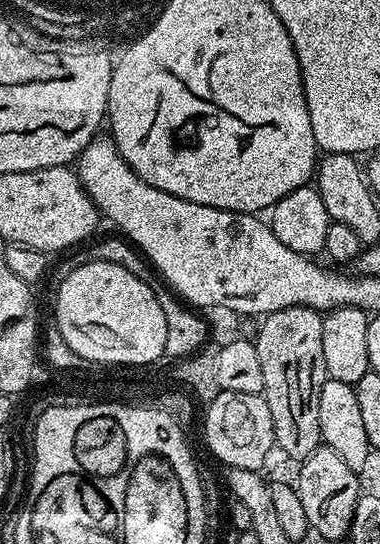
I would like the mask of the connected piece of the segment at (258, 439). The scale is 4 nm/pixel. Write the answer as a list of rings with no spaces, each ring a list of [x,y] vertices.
[[[220,390],[213,401],[204,406],[205,410],[205,445],[229,469],[264,470],[269,452],[275,449],[275,423],[272,422],[271,410],[264,395],[243,395],[243,391]]]

